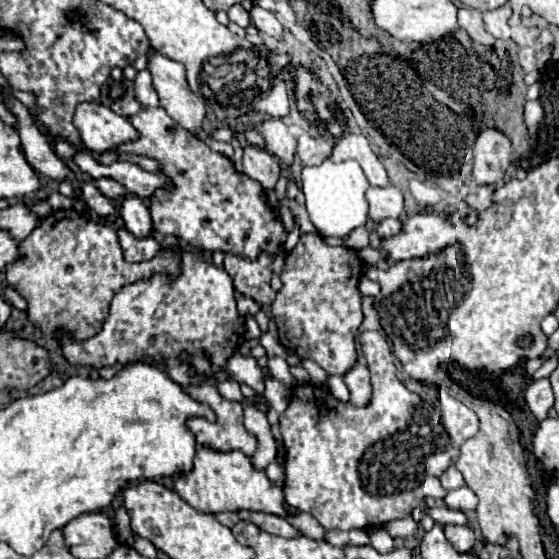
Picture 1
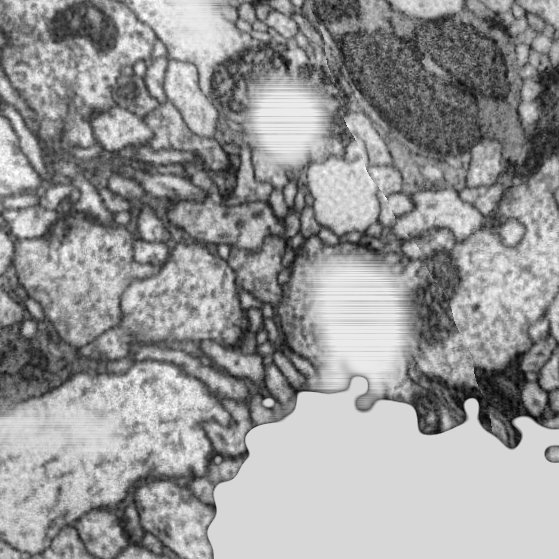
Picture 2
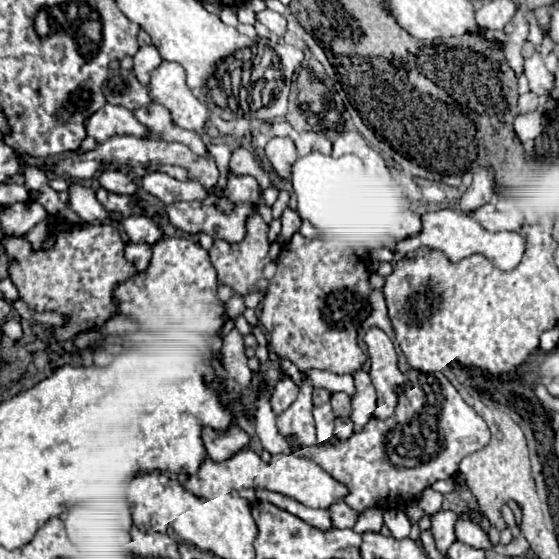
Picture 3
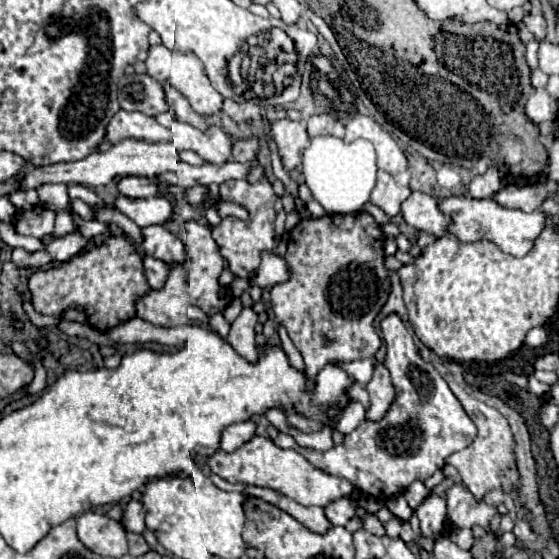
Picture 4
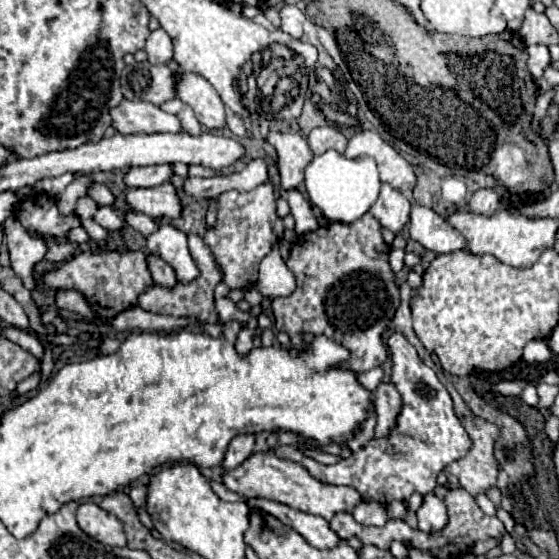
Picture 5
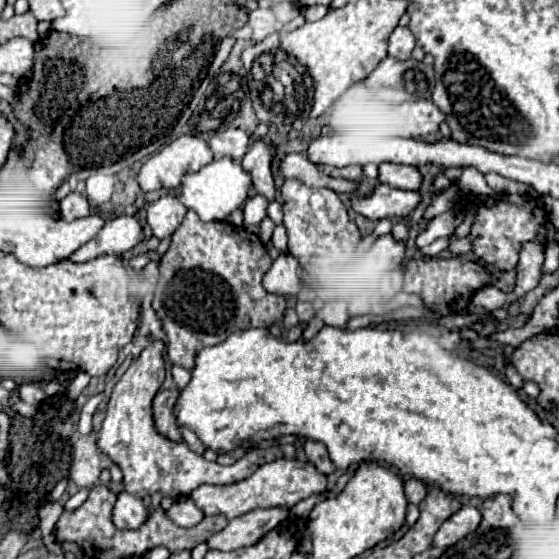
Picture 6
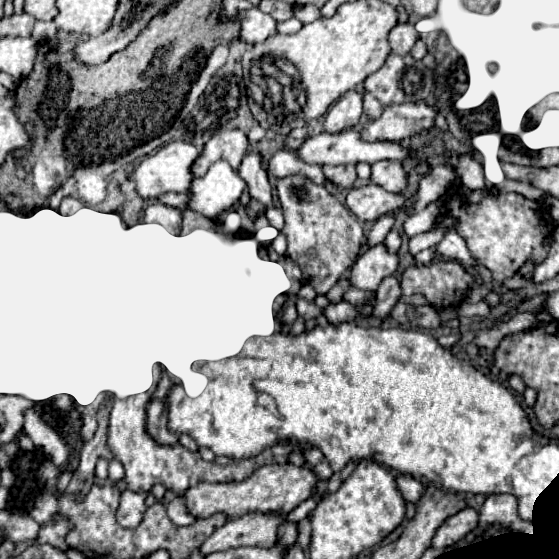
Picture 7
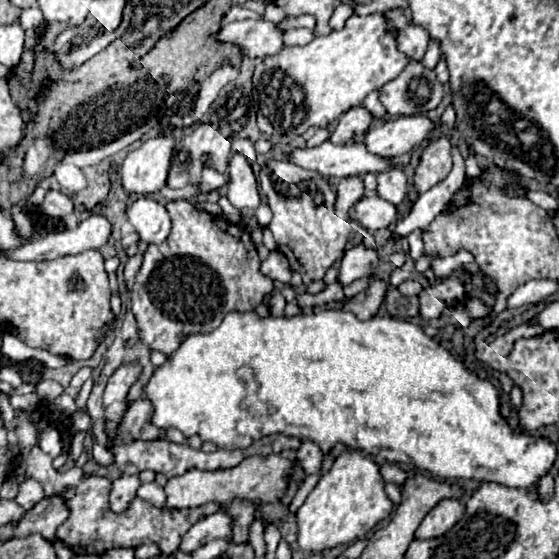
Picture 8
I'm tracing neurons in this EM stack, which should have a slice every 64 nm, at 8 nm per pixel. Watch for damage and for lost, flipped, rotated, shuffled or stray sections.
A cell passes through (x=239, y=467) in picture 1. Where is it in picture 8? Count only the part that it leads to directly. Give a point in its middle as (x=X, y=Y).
(x=263, y=479)

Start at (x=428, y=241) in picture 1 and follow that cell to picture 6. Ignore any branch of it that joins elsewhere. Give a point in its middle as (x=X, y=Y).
(x=37, y=240)

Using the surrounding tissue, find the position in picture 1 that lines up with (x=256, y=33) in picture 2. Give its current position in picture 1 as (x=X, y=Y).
(x=248, y=35)

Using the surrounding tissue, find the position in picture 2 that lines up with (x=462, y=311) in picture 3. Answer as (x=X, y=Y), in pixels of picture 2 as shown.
(x=467, y=292)

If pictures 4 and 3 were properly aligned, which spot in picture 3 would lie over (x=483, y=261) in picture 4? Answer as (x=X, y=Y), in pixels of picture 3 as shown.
(x=474, y=279)

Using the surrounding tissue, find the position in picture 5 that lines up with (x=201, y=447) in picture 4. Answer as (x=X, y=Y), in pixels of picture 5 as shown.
(x=202, y=458)

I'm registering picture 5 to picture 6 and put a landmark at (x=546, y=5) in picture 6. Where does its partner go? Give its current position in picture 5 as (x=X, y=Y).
(x=12, y=5)

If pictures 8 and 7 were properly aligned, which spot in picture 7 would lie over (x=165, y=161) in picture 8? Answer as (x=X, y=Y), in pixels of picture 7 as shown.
(x=177, y=171)

